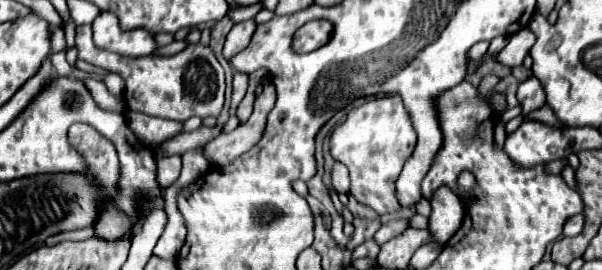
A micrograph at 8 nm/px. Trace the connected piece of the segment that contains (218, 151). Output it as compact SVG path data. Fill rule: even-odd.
M271 81L263 83L261 93L255 99L253 115L245 125L239 125L231 133L221 133L203 147L203 155L211 165L227 165L235 157L249 151L261 139L269 109L275 105L275 87Z

